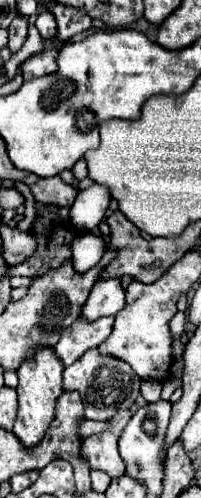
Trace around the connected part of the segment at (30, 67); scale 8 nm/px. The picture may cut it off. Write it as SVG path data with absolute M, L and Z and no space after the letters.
M43 50L39 56L29 58L27 62L23 62L21 70L23 70L23 78L25 80L33 80L39 76L47 76L53 74L57 70L57 50Z

